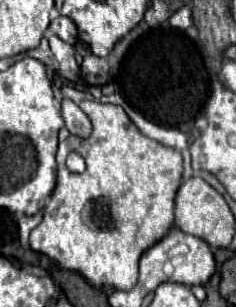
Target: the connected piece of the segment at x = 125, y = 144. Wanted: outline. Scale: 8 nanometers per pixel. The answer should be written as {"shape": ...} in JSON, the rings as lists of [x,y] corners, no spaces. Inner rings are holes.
{"shape":[[[81,101],[79,107],[91,121],[91,135],[87,139],[73,135],[59,143],[61,185],[57,181],[41,225],[31,231],[29,245],[65,269],[81,273],[97,289],[109,285],[129,291],[137,283],[141,255],[175,223],[175,195],[183,177],[181,153],[145,137],[117,105]],[[69,151],[83,155],[87,163],[83,173],[71,173],[65,167]]]}

